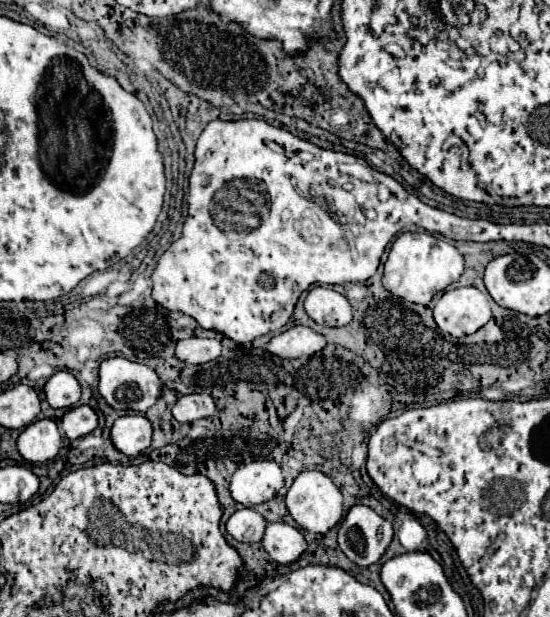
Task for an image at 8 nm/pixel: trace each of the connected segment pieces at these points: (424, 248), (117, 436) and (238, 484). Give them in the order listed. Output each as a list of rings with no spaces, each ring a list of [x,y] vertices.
[[[403,232],[393,242],[389,258],[385,262],[383,286],[391,294],[407,302],[429,304],[437,292],[457,282],[461,274],[463,274],[463,256],[453,244],[439,240],[427,232]]]
[[[129,414],[113,422],[109,440],[125,456],[137,456],[139,452],[149,448],[151,436],[153,436],[151,422],[141,414]]]
[[[271,460],[251,462],[241,466],[231,478],[231,496],[243,506],[263,504],[275,498],[285,486],[281,466]]]

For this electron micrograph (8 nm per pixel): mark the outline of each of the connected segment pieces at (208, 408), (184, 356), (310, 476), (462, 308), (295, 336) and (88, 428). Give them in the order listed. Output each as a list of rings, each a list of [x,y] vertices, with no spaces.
[[[187,394],[181,396],[173,406],[173,418],[177,422],[195,422],[215,414],[215,402],[209,394]]]
[[[191,336],[187,340],[179,340],[175,346],[175,354],[179,360],[187,364],[205,364],[215,360],[221,354],[221,342],[211,338]]]
[[[317,470],[301,472],[293,480],[293,484],[285,496],[285,504],[287,504],[287,510],[293,516],[293,520],[303,530],[315,532],[315,534],[327,534],[343,518],[343,494],[341,494],[341,490],[333,484],[333,480],[329,476],[325,476],[323,472],[317,472]]]
[[[475,286],[447,290],[435,304],[435,322],[439,330],[451,336],[473,334],[485,326],[489,318],[489,298]]]
[[[293,326],[277,336],[273,336],[267,344],[267,352],[281,358],[301,358],[311,356],[323,350],[327,344],[325,336],[313,332],[307,326]]]
[[[75,406],[63,414],[59,426],[65,438],[75,440],[91,434],[97,428],[97,414],[89,406]]]

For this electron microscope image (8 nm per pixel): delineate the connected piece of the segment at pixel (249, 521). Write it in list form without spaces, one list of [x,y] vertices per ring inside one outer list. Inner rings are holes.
[[[241,508],[237,510],[229,522],[227,522],[227,532],[239,540],[239,542],[261,542],[263,532],[265,532],[267,520],[253,508]]]

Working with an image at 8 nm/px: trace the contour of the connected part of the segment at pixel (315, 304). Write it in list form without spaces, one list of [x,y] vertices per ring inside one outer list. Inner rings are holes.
[[[315,286],[305,298],[305,312],[311,320],[325,326],[347,326],[353,318],[353,310],[347,298],[331,288]]]

